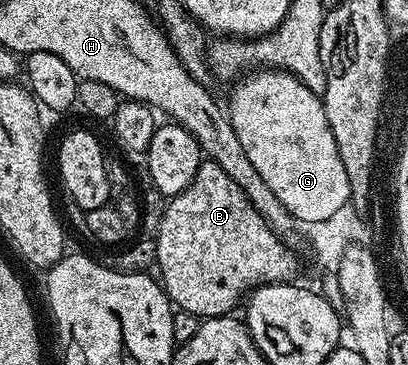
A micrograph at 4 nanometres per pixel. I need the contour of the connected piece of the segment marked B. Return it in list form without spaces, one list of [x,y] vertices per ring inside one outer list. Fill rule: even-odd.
[[[202,161],[191,185],[183,193],[168,200],[165,212],[161,215],[161,224],[157,227],[156,266],[161,267],[159,282],[165,288],[169,302],[174,308],[195,313],[202,319],[213,319],[217,315],[236,312],[237,302],[257,288],[268,283],[288,283],[296,280],[297,255],[289,248],[290,244],[273,232],[267,221],[247,201],[243,189],[227,177],[219,164]]]

